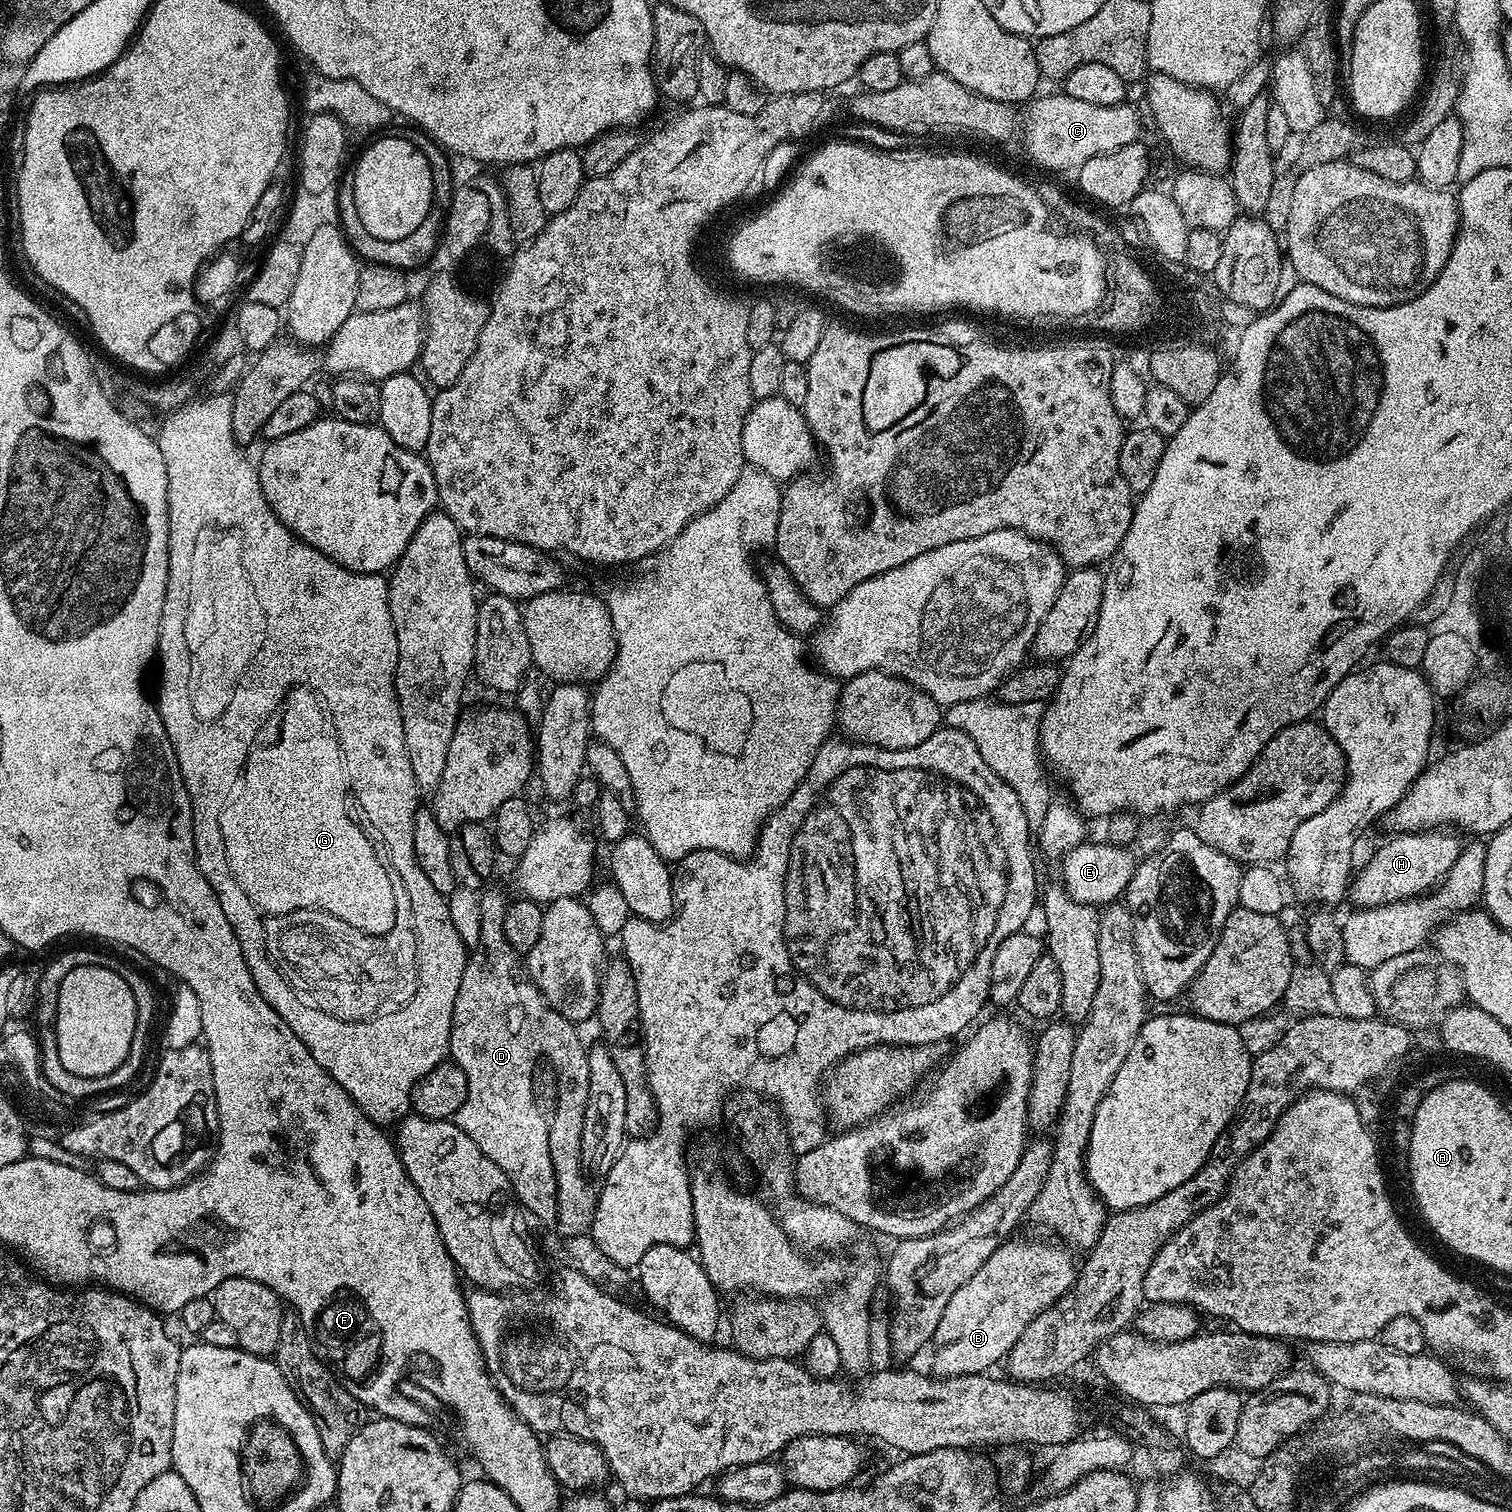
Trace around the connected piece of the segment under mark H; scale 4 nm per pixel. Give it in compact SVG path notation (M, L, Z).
M1433 830L1431 832L1401 832L1388 841L1365 862L1350 880L1350 900L1360 910L1376 910L1381 906L1391 906L1399 900L1419 898L1435 889L1445 879L1444 876L1460 860L1460 840L1455 831Z

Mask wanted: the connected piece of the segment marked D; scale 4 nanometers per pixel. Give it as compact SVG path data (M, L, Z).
M485 887L479 893L481 930L476 944L468 952L468 961L462 970L462 982L458 985L458 998L454 998L454 1014L452 1015L448 1050L451 1063L457 1064L462 1070L462 1074L466 1074L466 1102L462 1102L462 1106L457 1110L454 1123L473 1140L474 1146L478 1146L478 1150L482 1150L482 1154L486 1154L486 1158L490 1158L490 1162L494 1162L494 1166L498 1166L498 1170L502 1170L502 1174L506 1174L515 1199L521 1205L524 1203L549 1228L549 1233L555 1234L557 1237L582 1235L591 1229L594 1210L598 1203L597 1193L594 1188L592 1192L591 1186L588 1185L589 1177L584 1171L584 1165L580 1163L582 1118L586 1114L586 1098L590 1094L588 1048L580 1041L580 1036L576 1033L577 1025L549 1006L544 995L538 990L538 986L528 979L525 969L522 967L521 957L510 946L510 942L506 942L506 933L503 930L503 914L510 903L509 897L504 897L496 888L487 888Z

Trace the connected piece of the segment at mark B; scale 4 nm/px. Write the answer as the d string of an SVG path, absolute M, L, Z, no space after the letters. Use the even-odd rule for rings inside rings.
M1009 1238L982 1262L978 1274L966 1282L966 1286L958 1286L954 1290L954 1298L946 1302L946 1310L942 1310L942 1322L938 1322L938 1330L934 1337L936 1353L932 1356L931 1371L937 1377L965 1376L975 1372L987 1373L996 1363L1003 1361L1008 1352L1022 1338L1022 1330L1034 1322L1042 1310L1046 1310L1058 1298L1065 1296L1076 1283L1078 1260L1063 1243L1048 1240L1016 1240Z

